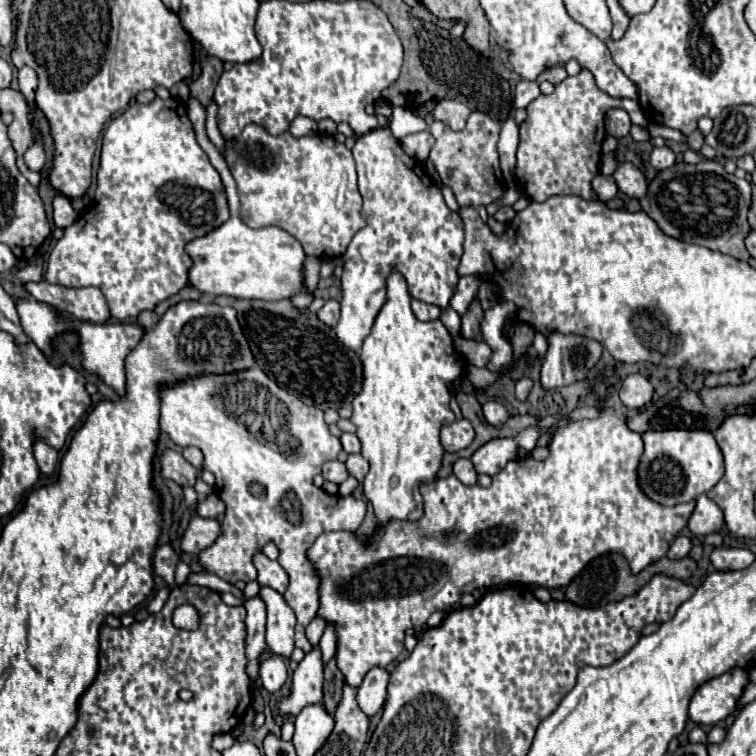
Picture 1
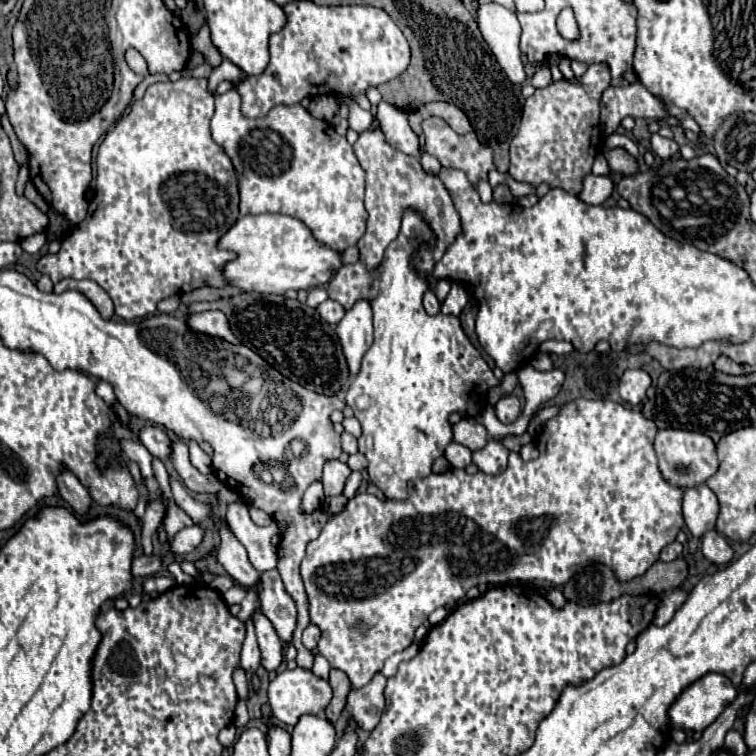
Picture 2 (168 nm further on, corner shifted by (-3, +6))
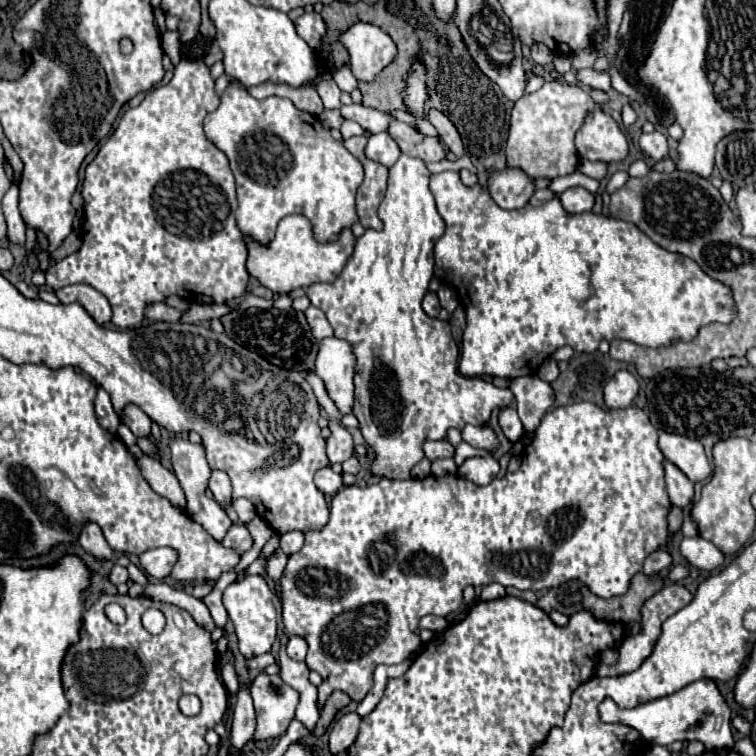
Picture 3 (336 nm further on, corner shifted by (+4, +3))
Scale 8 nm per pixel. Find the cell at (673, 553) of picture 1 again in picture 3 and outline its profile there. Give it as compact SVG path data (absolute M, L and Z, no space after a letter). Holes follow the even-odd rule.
M660 548L660 550L656 550L656 552L652 552L648 558L646 558L646 562L644 562L644 574L648 574L648 576L652 576L652 574L658 574L660 570L664 570L664 568L668 568L672 564L672 556L670 556L670 552L666 550L666 548Z

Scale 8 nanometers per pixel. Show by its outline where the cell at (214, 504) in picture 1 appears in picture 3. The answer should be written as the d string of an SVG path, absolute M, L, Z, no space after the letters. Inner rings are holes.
M142 456L138 460L138 468L142 472L142 476L146 478L146 482L150 484L150 488L168 498L172 502L172 506L184 510L186 508L186 500L184 500L184 490L180 488L180 482L176 480L174 472L170 472L166 466L162 466L158 460L154 460L152 456Z

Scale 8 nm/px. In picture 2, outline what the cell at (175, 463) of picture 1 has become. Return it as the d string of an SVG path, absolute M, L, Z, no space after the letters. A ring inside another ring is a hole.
M155 425L143 427L139 431L139 439L141 439L141 443L147 447L147 451L151 455L155 455L159 459L169 457L169 453L171 453L171 439L161 427L155 427Z

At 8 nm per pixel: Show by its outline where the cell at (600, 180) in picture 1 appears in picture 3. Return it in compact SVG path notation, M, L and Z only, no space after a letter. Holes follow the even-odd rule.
M576 186L576 188L568 188L566 192L562 192L562 194L560 194L560 202L562 202L562 206L564 206L568 212L572 212L572 214L588 212L588 210L592 210L592 206L594 206L594 194L588 192L586 188Z

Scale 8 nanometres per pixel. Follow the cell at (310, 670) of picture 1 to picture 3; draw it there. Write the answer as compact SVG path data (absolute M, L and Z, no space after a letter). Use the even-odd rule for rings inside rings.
M258 674L252 680L252 700L256 708L256 734L254 738L278 738L288 730L294 718L300 696L280 676Z

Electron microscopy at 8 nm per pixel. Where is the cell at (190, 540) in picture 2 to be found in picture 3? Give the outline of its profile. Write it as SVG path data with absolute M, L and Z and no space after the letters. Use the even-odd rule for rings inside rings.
M152 548L140 554L140 566L148 576L166 578L172 572L172 564L176 564L174 548Z

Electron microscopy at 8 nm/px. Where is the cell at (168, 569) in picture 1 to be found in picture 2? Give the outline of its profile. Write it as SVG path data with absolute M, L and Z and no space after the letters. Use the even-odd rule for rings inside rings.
M141 555L141 557L135 557L133 559L133 565L131 565L131 573L133 577L149 577L153 573L157 573L161 569L161 559L151 555Z

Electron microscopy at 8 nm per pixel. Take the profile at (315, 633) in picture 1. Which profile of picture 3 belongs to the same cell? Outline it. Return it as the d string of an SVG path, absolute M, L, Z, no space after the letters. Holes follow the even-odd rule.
M290 636L288 640L288 656L294 658L294 660L304 660L306 658L306 652L308 652L308 644L302 636Z

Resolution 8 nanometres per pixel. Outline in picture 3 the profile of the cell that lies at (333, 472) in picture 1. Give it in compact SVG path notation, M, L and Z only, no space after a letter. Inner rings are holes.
M330 466L316 472L316 486L324 494L336 494L342 488L342 474L336 474Z

